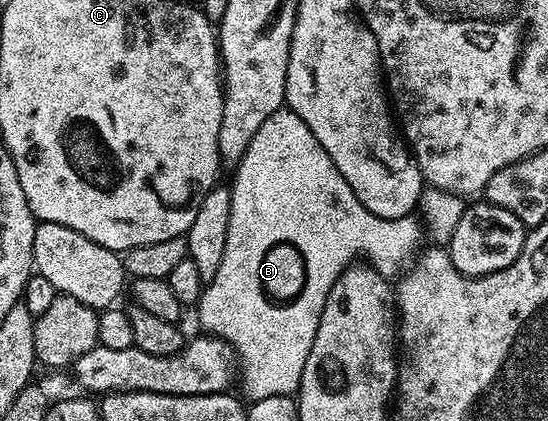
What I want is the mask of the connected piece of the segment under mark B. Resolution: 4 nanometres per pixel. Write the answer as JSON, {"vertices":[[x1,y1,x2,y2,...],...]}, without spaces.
{"vertices":[[287,108,274,112,274,116,268,117,262,123,262,128,254,132,254,140,250,140,250,148,246,148,239,166,235,167,234,174,236,174,236,179,230,182,232,203,230,204,230,228,226,232,226,252,222,256,222,264,218,264,218,272,214,272,212,281,205,285,200,294,198,311,200,310,201,327,199,329,203,333,212,335,213,338,221,338,222,341,232,345,232,351,238,359,238,386,240,382,241,390,239,393,245,399,257,402,266,400,266,396,292,396,299,391,302,368,306,368,306,356,310,356,310,348,314,348,314,336,322,320,322,308,326,304,326,296,330,296,330,288,334,288,338,276,342,276,347,266,353,265,357,260,363,260,367,265,374,267,384,278,395,279,417,257,421,249,420,226,412,216,386,220,382,216,374,216,374,212,366,212,366,208,362,208,362,200,354,196,354,188,346,184,346,176,342,176,342,172,334,168,334,160,326,156,326,148,318,144,314,132,310,132,310,128,306,128,303,120,293,110]]}

